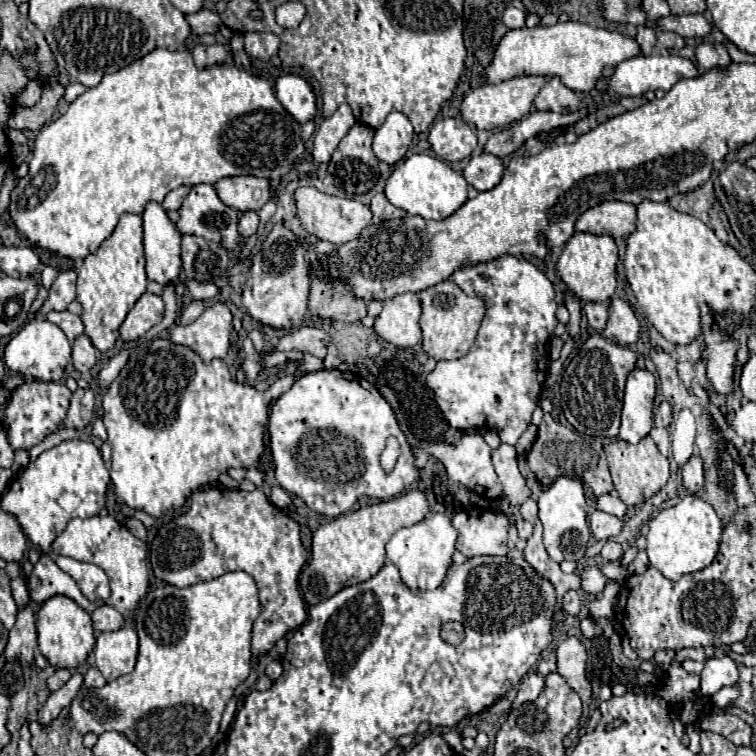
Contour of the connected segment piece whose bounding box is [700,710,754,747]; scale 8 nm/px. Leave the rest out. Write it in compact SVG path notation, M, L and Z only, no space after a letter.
M716 710L716 712L700 718L700 728L716 732L716 734L732 740L736 747L750 746L752 736L754 736L754 730L748 722L744 722L742 718L726 712L726 710Z

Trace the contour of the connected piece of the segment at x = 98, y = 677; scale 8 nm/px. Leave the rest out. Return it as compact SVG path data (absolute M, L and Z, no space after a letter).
M90 666L86 672L84 672L84 686L86 688L100 688L100 686L104 686L106 684L106 680L104 680L104 676L100 674L100 670L96 668L96 666Z

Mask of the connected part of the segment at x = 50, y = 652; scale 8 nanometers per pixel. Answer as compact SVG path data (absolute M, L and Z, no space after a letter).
M52 596L48 598L40 610L38 610L38 620L36 620L36 630L38 630L38 648L44 654L44 658L56 666L56 668L76 668L82 666L88 658L88 654L94 648L94 628L90 614L82 610L74 600L68 596Z

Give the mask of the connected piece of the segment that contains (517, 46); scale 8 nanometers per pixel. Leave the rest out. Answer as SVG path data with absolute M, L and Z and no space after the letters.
M558 22L554 26L536 28L520 28L510 30L498 44L494 52L494 60L486 70L488 82L502 82L518 76L550 76L560 78L564 86L574 92L588 94L594 90L596 80L600 78L604 68L616 68L620 62L628 58L636 58L642 54L642 48L634 38L628 38L620 32L594 28L584 22Z

